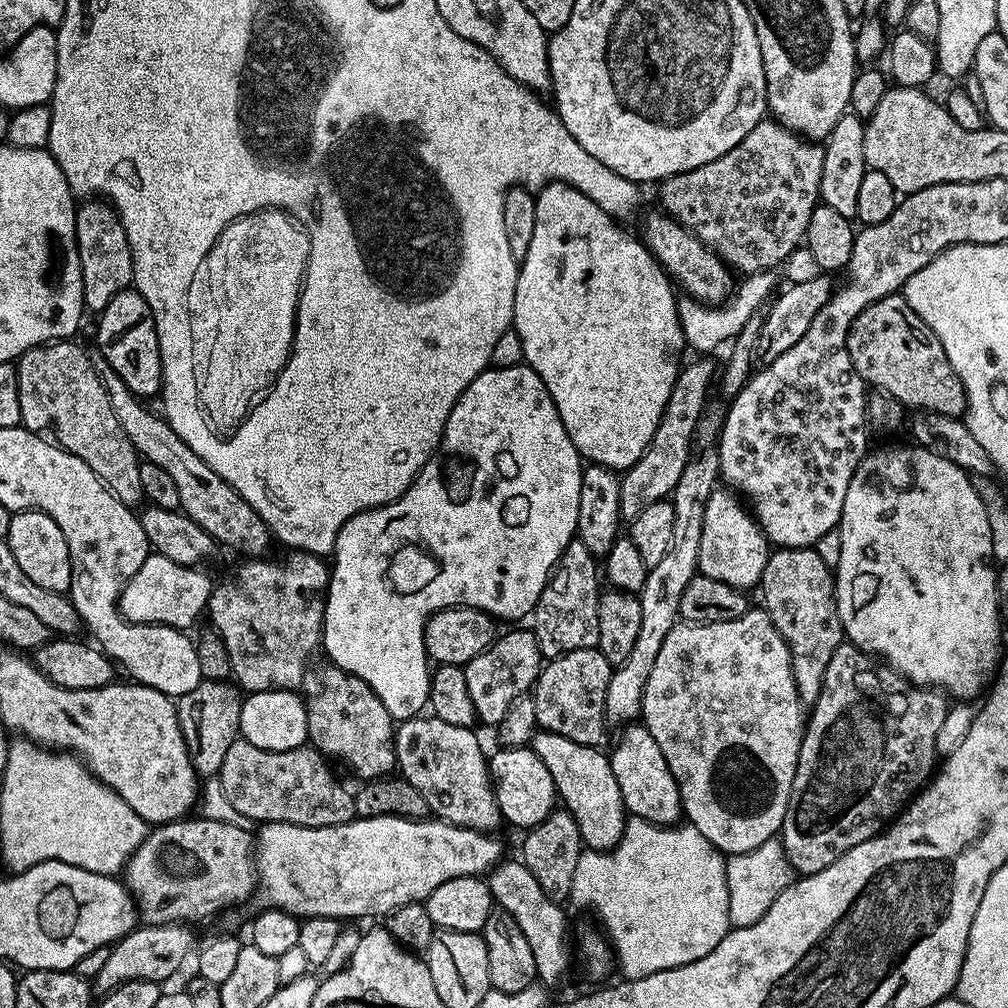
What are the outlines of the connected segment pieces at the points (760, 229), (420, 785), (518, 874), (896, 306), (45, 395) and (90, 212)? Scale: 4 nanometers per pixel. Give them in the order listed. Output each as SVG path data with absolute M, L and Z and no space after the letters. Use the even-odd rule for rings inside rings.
M765 118L734 146L734 150L726 150L722 158L659 181L659 207L713 252L723 256L737 273L776 270L792 251L801 247L810 214L820 200L823 161L824 150L819 143L797 136L777 120Z
M431 714L415 716L413 720L400 720L395 725L396 768L422 798L426 798L426 806L433 817L445 820L447 824L457 824L460 828L469 828L475 832L495 833L496 827L502 824L500 807L496 801L496 790L492 787L492 778L488 775L489 757L484 756L484 748L475 736L472 728L450 726L450 722L442 722Z
M501 859L500 863L487 873L488 889L492 895L495 907L499 911L510 914L514 922L522 930L530 951L534 954L534 966L539 983L544 986L556 984L568 972L568 956L570 960L570 924L564 917L564 912L557 901L546 898L542 886L534 879L534 874L526 870L523 859Z
M903 295L882 298L854 318L848 331L848 353L865 385L873 384L877 393L892 396L905 409L957 418L965 415L968 395L958 374L954 374L954 366L950 366L950 358L946 358L946 350L942 350L942 342L914 314Z
M57 340L20 355L16 364L20 424L32 432L47 434L61 448L82 458L114 498L136 506L144 500L141 457L130 438L126 438L120 419L110 406L97 365L92 365L91 358L72 343L76 342Z
M85 199L77 207L76 249L82 266L84 307L89 313L99 314L106 310L106 305L110 303L110 298L114 298L114 294L132 284L132 251L116 209L103 199L95 199Z

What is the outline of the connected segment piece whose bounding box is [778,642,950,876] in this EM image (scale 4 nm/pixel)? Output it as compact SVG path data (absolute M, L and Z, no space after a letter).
M845 642L834 650L826 665L826 678L822 678L822 690L810 706L786 818L778 833L793 873L809 876L826 870L846 850L879 836L895 821L937 767L938 729L949 707L949 697L943 691L912 683L881 657L862 651L857 644Z

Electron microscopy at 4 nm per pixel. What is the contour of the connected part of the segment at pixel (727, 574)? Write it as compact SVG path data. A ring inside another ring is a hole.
M717 486L706 502L702 521L702 546L698 546L699 575L724 582L726 586L752 590L760 583L769 555L768 539L745 501L733 489Z

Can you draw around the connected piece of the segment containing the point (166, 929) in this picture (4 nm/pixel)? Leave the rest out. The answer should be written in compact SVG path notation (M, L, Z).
M187 923L144 924L127 932L122 939L108 948L108 957L102 970L94 978L97 993L113 992L118 986L135 980L165 982L193 955L192 932Z

